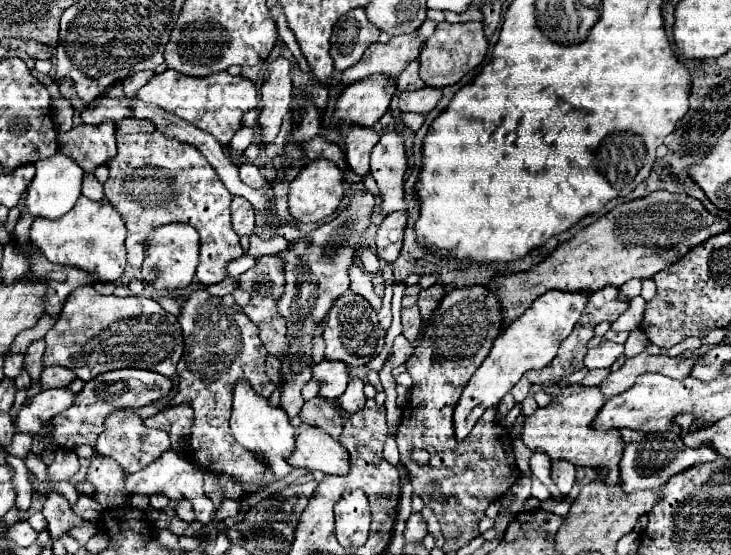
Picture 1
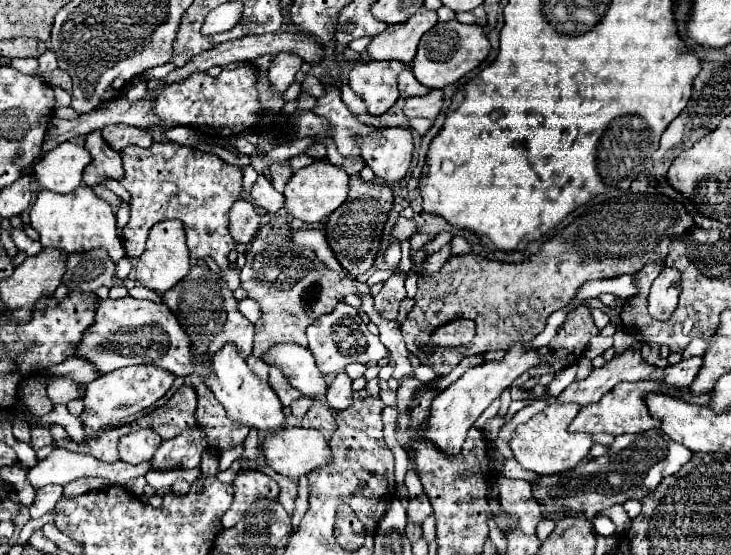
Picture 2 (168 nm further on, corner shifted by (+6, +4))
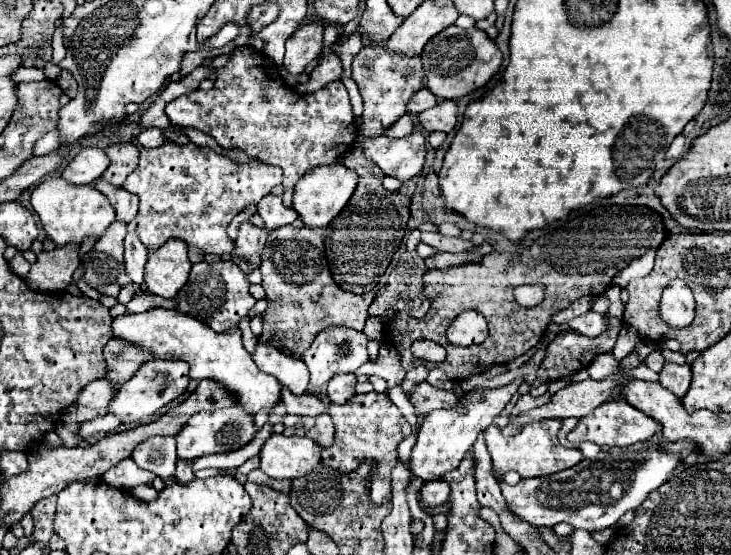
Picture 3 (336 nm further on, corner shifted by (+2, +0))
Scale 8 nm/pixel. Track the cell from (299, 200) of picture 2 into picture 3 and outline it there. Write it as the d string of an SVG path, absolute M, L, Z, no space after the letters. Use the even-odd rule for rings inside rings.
M335 162L329 166L317 166L297 182L293 208L309 228L323 228L343 210L343 206L349 202L351 194L355 192L355 186L357 186L357 174L345 168L343 164Z

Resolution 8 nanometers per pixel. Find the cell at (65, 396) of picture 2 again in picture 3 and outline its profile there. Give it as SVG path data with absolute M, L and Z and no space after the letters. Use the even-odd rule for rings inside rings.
M95 380L93 384L89 384L89 388L85 388L85 392L81 392L77 404L101 410L109 406L109 402L117 392L119 392L119 384L113 384L109 380Z

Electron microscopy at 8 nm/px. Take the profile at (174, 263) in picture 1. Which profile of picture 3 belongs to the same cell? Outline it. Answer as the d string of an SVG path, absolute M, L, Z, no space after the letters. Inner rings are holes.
M169 240L149 254L145 266L147 290L161 298L175 298L185 286L191 272L187 258L187 244L183 240Z

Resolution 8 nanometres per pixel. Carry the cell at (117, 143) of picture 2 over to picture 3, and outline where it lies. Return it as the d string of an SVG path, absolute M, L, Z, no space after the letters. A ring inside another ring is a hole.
M113 144L107 150L107 156L111 158L109 168L103 172L103 180L109 182L115 188L121 188L125 178L137 168L139 162L139 148L135 144Z

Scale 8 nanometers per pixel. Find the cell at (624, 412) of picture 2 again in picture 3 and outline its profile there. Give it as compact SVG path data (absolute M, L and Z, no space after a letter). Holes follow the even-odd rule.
M617 398L617 400L611 400L607 404L601 404L601 408L593 410L591 416L583 416L577 426L569 432L567 440L569 442L593 442L597 446L629 446L629 444L635 444L635 442L643 442L643 440L649 440L653 438L655 434L661 432L661 424L657 424L653 418L645 416L643 412L639 412L637 408L629 406L625 400Z

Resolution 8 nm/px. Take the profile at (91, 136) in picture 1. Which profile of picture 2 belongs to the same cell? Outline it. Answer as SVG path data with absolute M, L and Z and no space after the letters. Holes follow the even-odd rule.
M95 130L85 136L85 148L91 154L89 166L83 170L83 182L87 186L101 184L103 178L121 178L123 164L121 156L103 140L101 130Z

